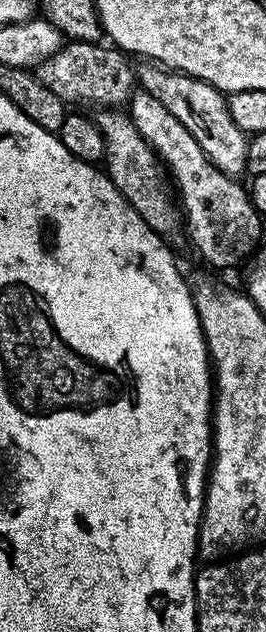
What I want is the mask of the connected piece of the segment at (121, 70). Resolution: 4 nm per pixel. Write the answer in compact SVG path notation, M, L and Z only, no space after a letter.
M67 41L61 50L36 68L40 84L48 92L56 92L67 104L87 102L93 108L122 108L129 103L136 91L136 70L131 59L113 45L98 42Z

